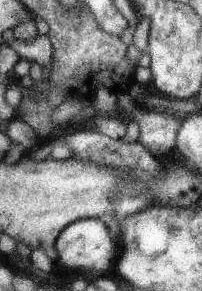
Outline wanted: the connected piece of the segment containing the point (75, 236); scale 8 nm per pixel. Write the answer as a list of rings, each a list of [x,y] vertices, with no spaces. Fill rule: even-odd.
[[[87,218],[69,223],[58,233],[54,241],[54,260],[67,269],[95,269],[97,273],[107,273],[109,265],[113,265],[118,257],[118,247],[115,238],[106,227],[106,221],[100,218]]]

